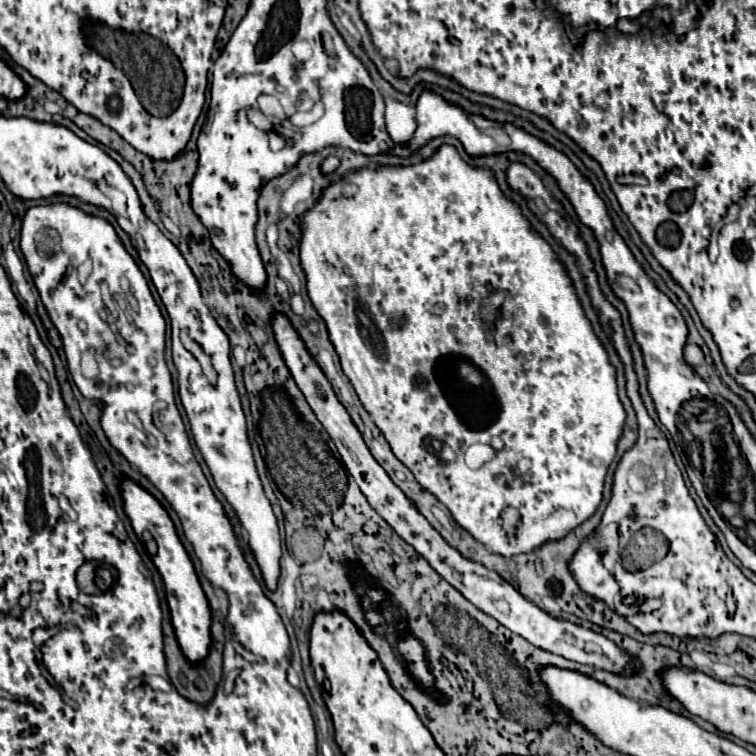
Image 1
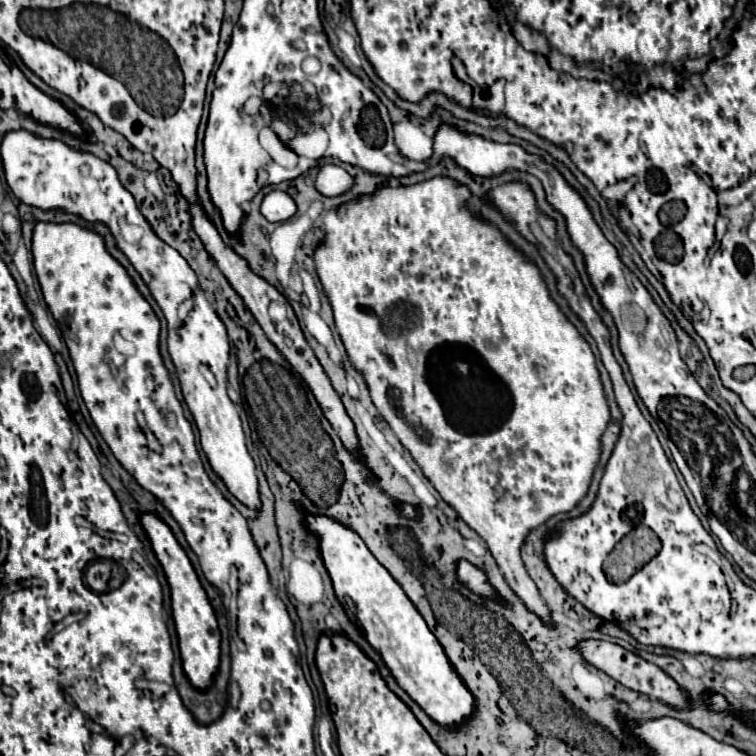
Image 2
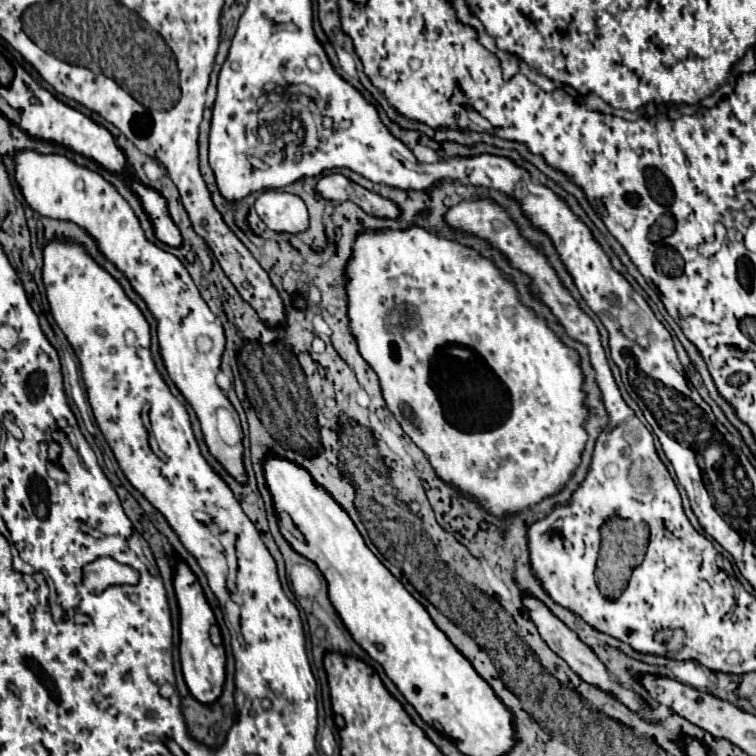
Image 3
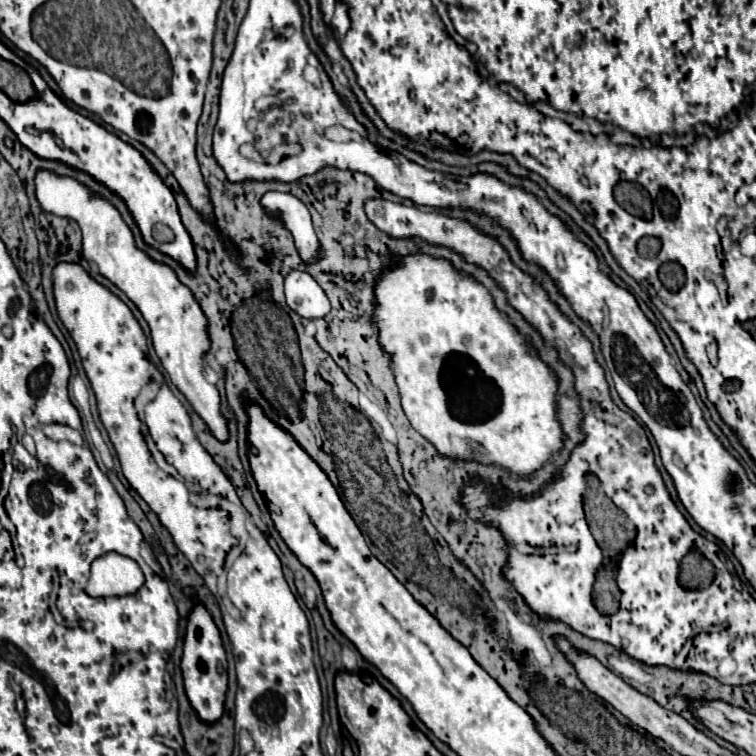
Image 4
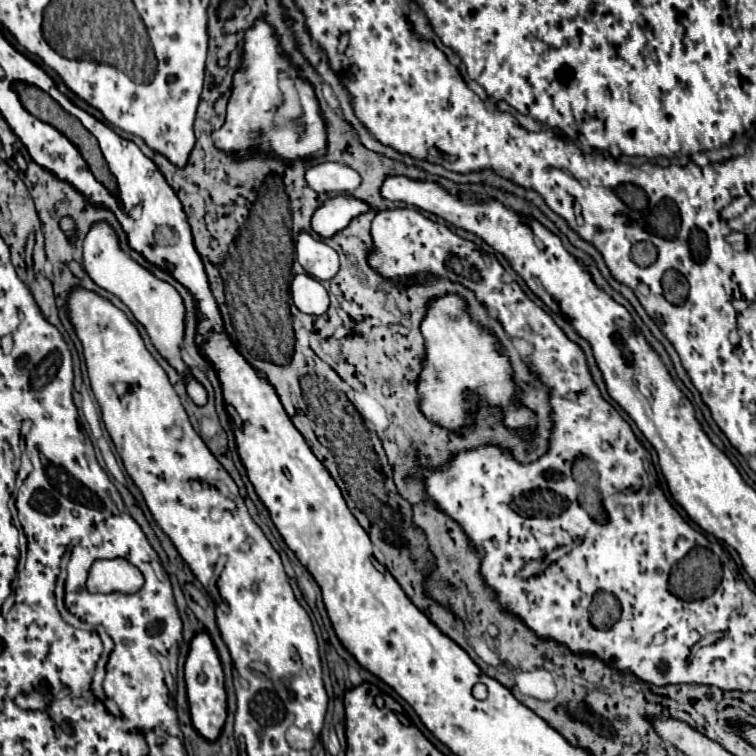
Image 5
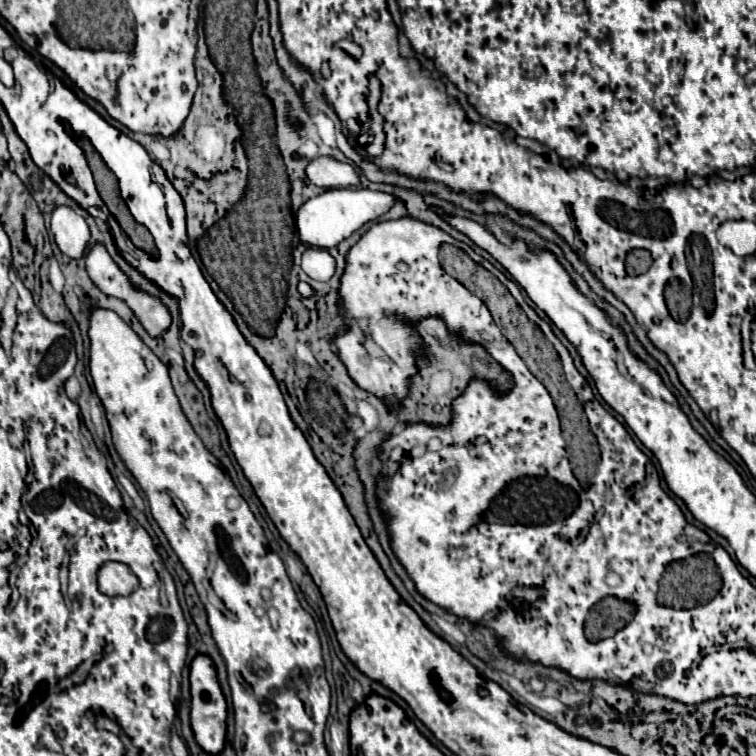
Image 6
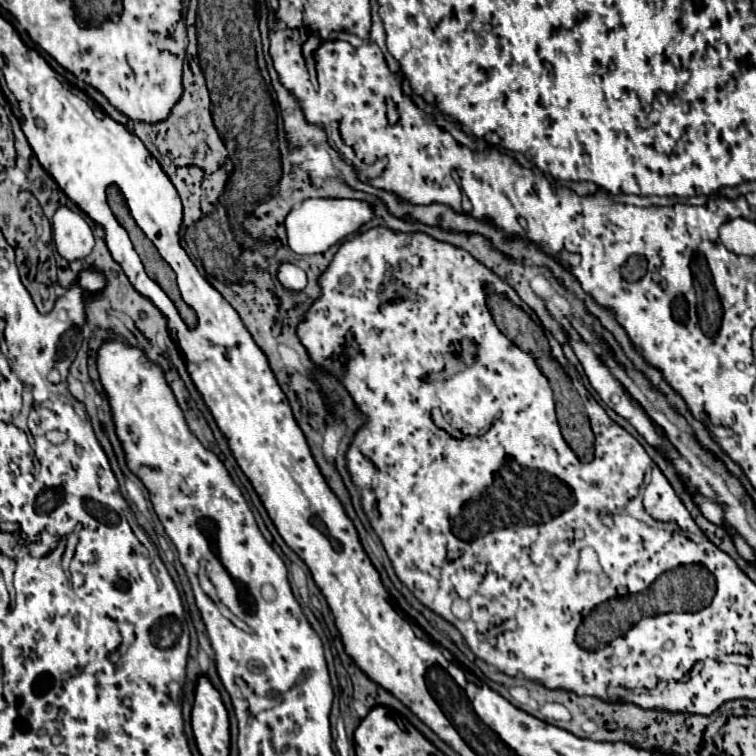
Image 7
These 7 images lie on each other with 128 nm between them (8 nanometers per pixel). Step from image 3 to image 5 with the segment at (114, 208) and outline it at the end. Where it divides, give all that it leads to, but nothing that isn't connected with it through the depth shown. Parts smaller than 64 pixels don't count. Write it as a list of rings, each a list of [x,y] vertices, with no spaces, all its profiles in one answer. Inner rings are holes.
[[[104,222],[94,224],[88,232],[88,236],[84,238],[84,270],[96,286],[118,296],[130,308],[134,318],[146,328],[154,348],[184,376],[186,390],[188,390],[188,396],[192,398],[192,402],[198,406],[206,404],[206,390],[190,376],[188,366],[180,358],[180,344],[182,344],[182,336],[184,336],[184,306],[182,306],[180,294],[170,284],[158,280],[148,270],[144,270],[138,262],[134,262],[130,256],[126,256],[118,248],[118,238],[116,238],[114,230]]]

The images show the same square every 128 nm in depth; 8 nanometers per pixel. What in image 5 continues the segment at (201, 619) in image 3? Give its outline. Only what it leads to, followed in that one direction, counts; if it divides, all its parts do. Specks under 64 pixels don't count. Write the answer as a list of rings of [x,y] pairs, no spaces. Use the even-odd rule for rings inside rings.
[[[206,632],[194,636],[194,640],[190,644],[188,658],[186,658],[184,676],[186,676],[192,724],[200,736],[214,742],[220,736],[222,726],[226,722],[226,692],[224,692],[224,672],[220,666],[220,658],[218,658],[216,648]]]

